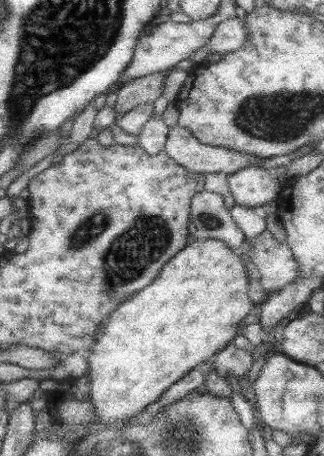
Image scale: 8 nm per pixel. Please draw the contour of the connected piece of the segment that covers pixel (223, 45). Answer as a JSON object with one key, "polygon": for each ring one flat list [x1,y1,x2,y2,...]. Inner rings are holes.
{"polygon":[[236,16,235,19,218,23,213,35,209,38,209,42,201,46,197,52,193,52,193,56,190,59,195,65,198,60,206,61,208,54,211,52,222,55,235,51,243,46,245,38,247,38,245,18,239,19]]}

